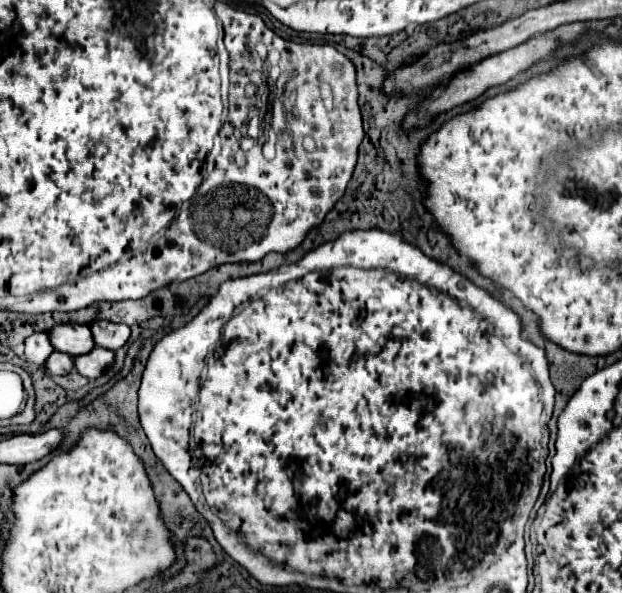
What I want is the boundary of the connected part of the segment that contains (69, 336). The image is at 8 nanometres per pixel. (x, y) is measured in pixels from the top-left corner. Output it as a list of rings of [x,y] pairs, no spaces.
[[[55,325],[49,331],[49,337],[57,351],[69,353],[73,357],[85,355],[95,347],[93,333],[87,325]]]

